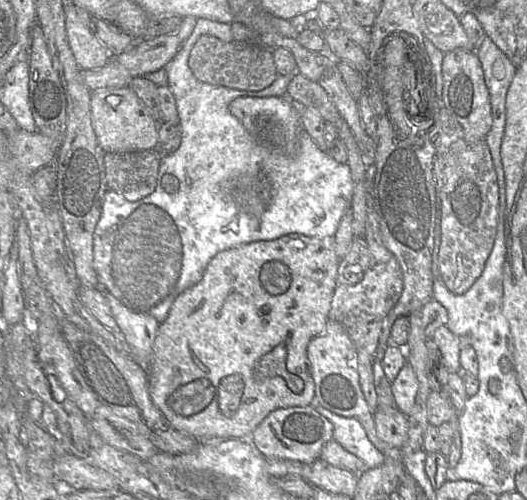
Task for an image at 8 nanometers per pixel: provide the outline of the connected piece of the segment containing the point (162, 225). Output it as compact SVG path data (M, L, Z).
M198 18L190 36L182 44L174 58L165 67L168 76L167 83L176 101L177 111L179 114L179 130L182 139L180 146L176 151L169 155L161 156L157 183L154 192L139 201L132 202L128 201L114 190L107 188L104 195L102 212L93 233L93 267L96 271L99 284L105 290L117 297L128 309L137 313L150 315L154 317L159 324L166 318L174 299L184 290L200 281L209 261L217 253L242 244L273 240L292 233L316 238L333 238L342 217L352 205L354 181L351 176L350 167L347 163L337 162L328 152L320 150L307 132L304 130L300 131L299 149L294 155L286 156L272 153L264 147L258 145L243 126L241 121L232 115L229 110L229 104L234 99L239 97L287 97L287 86L292 80L294 73L278 75L270 86L260 91L238 90L202 82L191 72L188 66L188 59L197 40L205 35L214 36L226 43L233 41L231 24L205 18Z

